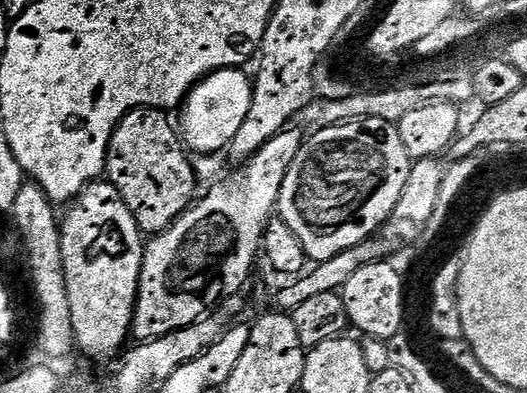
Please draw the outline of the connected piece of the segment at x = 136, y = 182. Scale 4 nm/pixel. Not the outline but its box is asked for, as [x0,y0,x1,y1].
[105,107,199,233]

